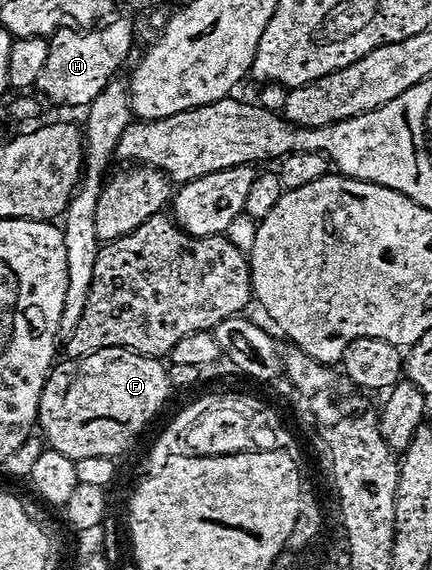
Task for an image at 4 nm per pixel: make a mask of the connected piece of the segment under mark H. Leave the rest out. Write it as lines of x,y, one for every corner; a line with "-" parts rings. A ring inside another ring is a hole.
126,19
115,23
103,22
89,29
75,26
62,27
49,36
46,44
44,65
40,68
40,77
36,91
43,100
51,99
62,107
85,109
102,90
115,78
118,66
130,55
130,46
134,43
134,27

